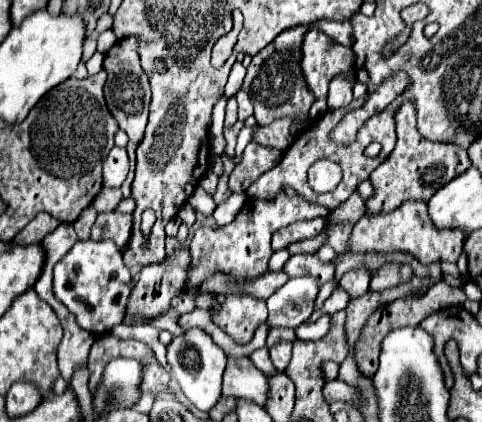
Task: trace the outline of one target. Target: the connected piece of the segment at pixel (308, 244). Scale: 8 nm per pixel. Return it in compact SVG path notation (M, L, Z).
M322 231L314 239L304 239L304 243L294 243L292 247L288 247L288 251L290 251L290 255L296 255L296 253L314 253L320 245L324 245L324 239L326 239L326 233Z

